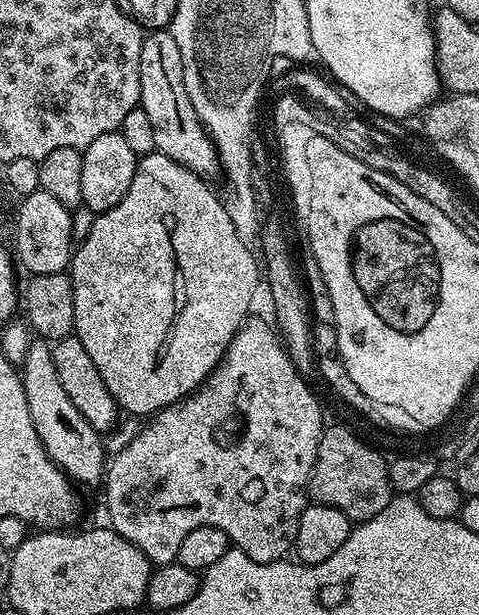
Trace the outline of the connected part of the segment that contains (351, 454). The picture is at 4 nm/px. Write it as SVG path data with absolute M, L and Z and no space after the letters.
M333 426L324 431L319 440L317 459L309 477L307 494L318 506L339 508L350 523L366 522L383 512L395 497L389 482L389 462L373 446L356 438L345 426Z

